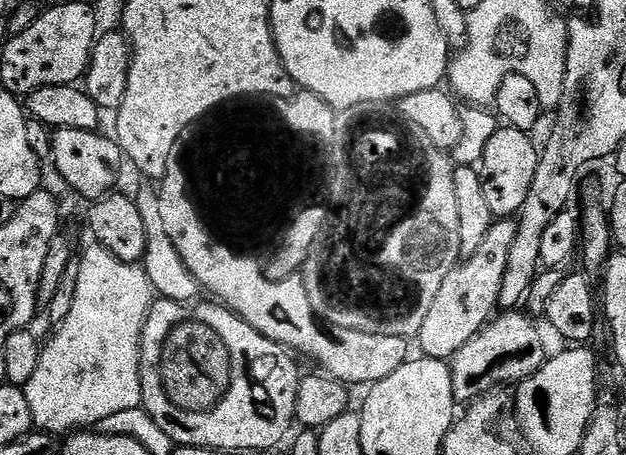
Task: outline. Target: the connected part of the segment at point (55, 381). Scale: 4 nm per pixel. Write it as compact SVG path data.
M97 242L92 243L92 248L85 249L78 259L80 273L77 292L73 297L69 316L54 329L55 337L43 344L37 371L27 384L22 385L25 398L29 401L29 410L33 413L35 428L48 434L91 430L112 414L133 410L143 403L139 347L143 341L147 315L157 299L157 293L151 287L144 267L121 262L121 258L109 254L109 250L105 250Z

